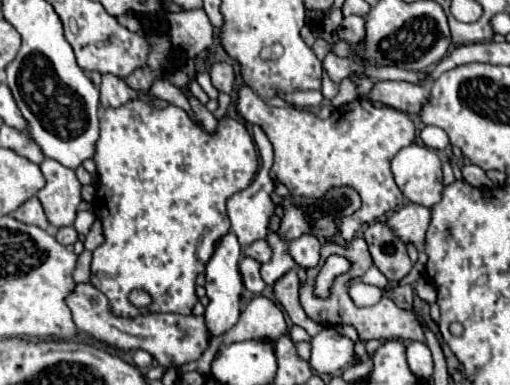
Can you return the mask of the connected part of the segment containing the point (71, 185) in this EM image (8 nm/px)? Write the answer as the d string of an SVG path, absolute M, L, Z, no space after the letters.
M44 159L40 169L46 177L46 187L40 189L36 197L40 199L50 225L72 225L76 219L78 205L82 201L82 185L74 169L64 167L54 159Z

